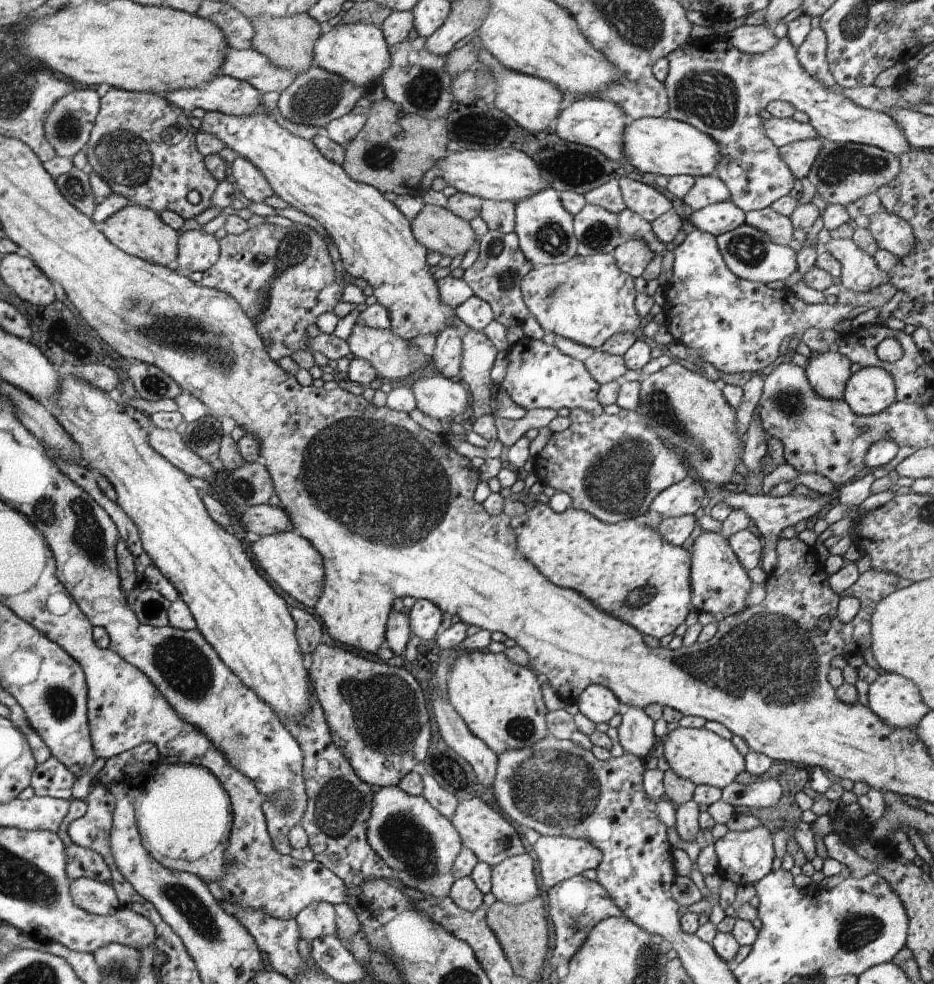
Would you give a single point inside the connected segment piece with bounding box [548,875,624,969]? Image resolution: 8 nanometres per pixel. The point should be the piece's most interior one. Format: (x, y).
(577, 905)

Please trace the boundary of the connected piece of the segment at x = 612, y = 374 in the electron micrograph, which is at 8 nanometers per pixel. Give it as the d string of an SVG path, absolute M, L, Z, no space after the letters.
M596 348L583 363L600 386L616 381L628 369L623 356L607 353L602 348Z

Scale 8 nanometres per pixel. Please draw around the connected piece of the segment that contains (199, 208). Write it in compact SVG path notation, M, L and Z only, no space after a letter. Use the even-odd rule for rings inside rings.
M112 88L101 98L95 125L85 146L88 169L96 171L110 186L111 192L125 196L130 205L140 205L157 213L174 211L188 220L211 207L211 200L222 182L205 167L205 156L197 149L196 135L197 130L190 126L182 109L162 98L162 94ZM190 190L198 190L201 194L198 204L191 204L186 199Z

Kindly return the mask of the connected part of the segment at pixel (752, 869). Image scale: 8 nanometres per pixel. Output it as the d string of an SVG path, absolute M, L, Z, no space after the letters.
M758 825L748 831L728 831L714 842L717 854L717 870L723 879L730 879L738 886L754 885L772 870L774 846L772 834L766 825Z

